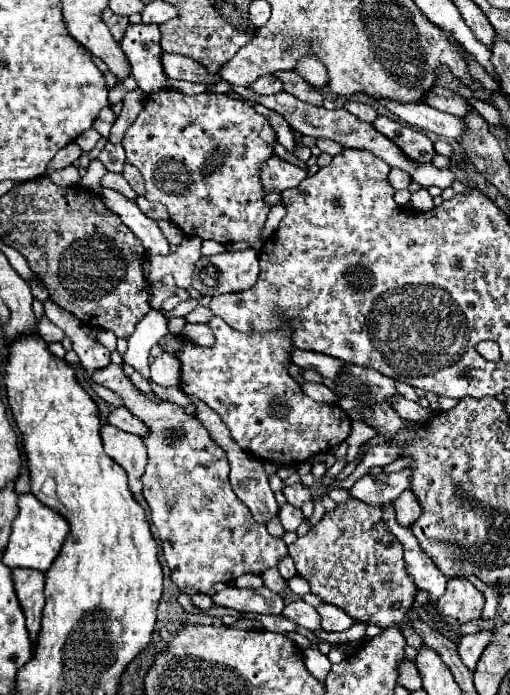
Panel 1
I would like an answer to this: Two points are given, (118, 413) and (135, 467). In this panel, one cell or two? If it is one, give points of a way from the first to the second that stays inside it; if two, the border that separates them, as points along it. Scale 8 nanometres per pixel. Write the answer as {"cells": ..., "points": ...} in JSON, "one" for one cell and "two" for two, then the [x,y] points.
{"cells":"two","points":[[106,423],[116,426],[117,428],[119,428],[119,430],[123,430],[123,432],[136,434],[137,436],[142,437]]}

